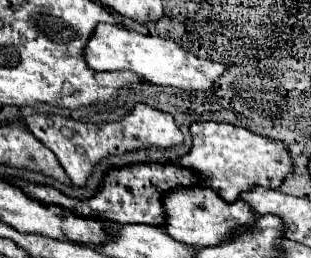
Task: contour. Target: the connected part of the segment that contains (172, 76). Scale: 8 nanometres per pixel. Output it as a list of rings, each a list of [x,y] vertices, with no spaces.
[[[99,24],[93,36],[83,48],[83,58],[93,70],[131,70],[143,80],[157,86],[173,86],[181,90],[189,88],[213,88],[217,76],[225,72],[225,64],[203,60],[187,50],[183,50],[173,40],[163,40],[157,36],[143,36],[133,30],[115,24]]]

